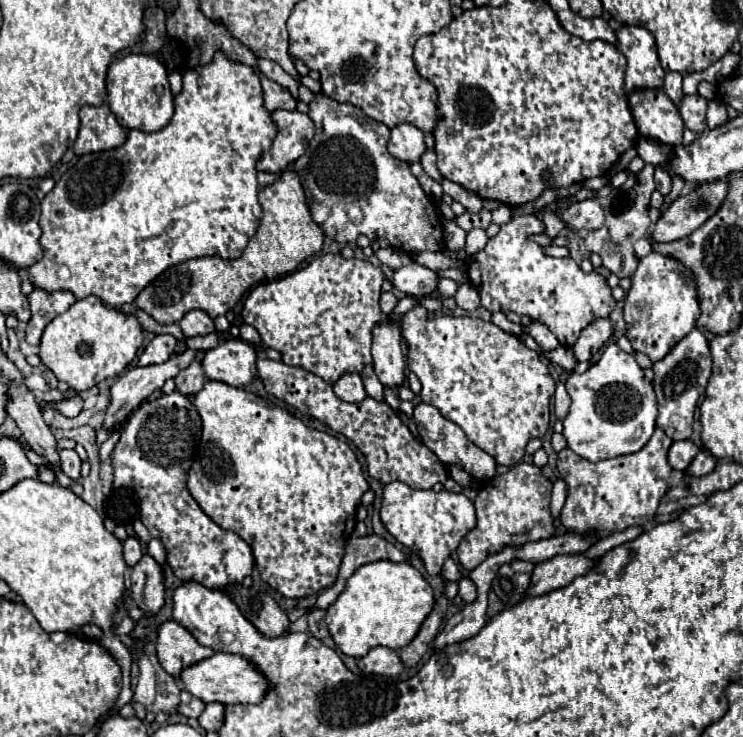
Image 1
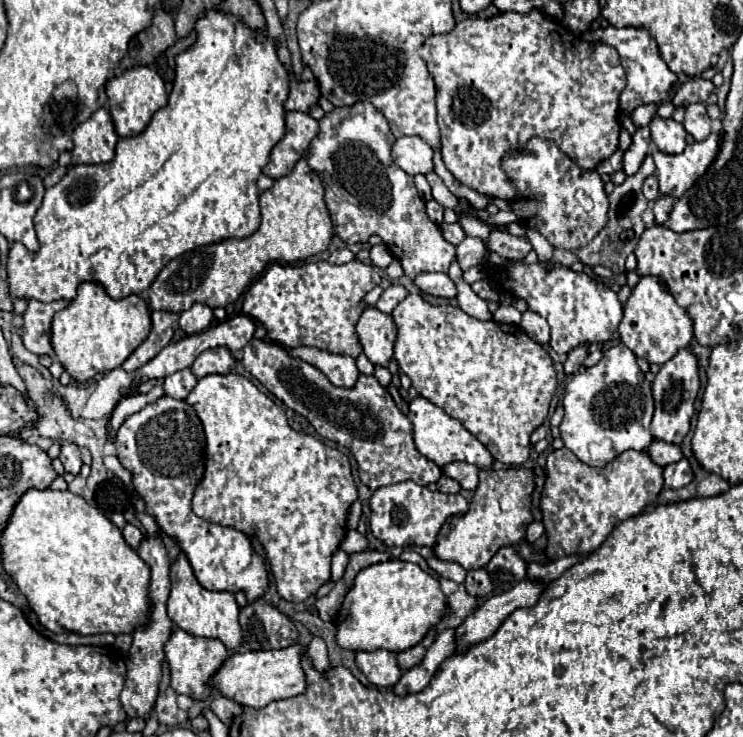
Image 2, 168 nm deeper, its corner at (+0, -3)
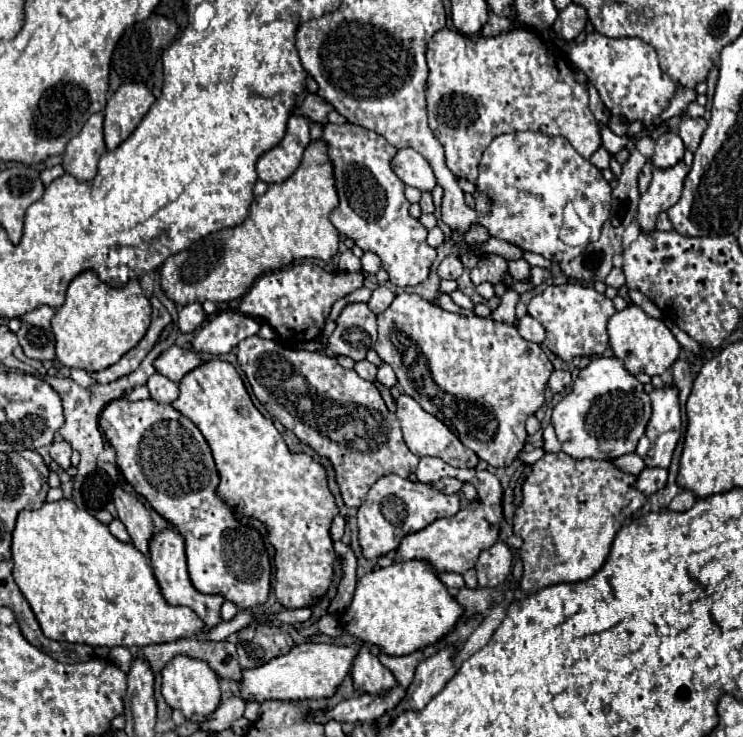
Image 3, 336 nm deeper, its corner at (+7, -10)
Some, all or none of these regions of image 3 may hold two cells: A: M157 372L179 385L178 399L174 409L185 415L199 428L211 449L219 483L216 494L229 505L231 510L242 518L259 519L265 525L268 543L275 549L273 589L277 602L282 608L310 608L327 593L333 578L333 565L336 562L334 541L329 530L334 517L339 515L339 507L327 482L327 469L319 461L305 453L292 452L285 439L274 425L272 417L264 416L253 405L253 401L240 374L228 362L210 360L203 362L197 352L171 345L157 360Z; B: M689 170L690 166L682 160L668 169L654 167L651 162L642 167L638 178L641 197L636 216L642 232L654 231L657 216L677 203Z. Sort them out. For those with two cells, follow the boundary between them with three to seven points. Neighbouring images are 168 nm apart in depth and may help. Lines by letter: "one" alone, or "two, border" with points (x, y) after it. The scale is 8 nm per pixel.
A: two, border (203, 362), (199, 366), (194, 367), (178, 383)
B: two, border (654, 167), (651, 171), (650, 183), (646, 191), (641, 194)

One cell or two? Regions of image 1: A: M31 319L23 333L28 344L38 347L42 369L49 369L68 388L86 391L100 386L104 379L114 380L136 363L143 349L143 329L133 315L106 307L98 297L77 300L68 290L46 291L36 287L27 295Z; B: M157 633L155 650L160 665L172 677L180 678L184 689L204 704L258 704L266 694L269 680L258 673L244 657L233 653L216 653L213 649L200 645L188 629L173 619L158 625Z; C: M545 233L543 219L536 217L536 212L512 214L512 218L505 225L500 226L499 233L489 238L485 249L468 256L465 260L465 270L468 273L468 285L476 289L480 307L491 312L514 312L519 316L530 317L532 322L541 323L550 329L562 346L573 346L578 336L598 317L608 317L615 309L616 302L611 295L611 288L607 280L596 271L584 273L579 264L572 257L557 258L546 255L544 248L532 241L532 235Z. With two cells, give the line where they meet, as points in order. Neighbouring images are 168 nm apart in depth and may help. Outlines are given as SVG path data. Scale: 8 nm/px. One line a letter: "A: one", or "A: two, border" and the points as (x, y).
A: two, border (76, 300), (43, 329), (38, 346)
B: two, border (214, 654), (189, 664), (179, 673), (179, 677)
C: one

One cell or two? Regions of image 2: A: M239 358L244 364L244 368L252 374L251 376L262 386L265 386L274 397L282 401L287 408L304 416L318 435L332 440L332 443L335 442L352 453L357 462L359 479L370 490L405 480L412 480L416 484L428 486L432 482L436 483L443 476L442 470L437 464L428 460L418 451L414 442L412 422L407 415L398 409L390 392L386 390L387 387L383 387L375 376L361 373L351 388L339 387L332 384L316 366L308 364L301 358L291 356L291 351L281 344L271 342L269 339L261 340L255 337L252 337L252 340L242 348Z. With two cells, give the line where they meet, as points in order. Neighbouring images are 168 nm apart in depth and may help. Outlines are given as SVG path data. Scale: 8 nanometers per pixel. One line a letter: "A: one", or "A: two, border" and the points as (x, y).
A: one

